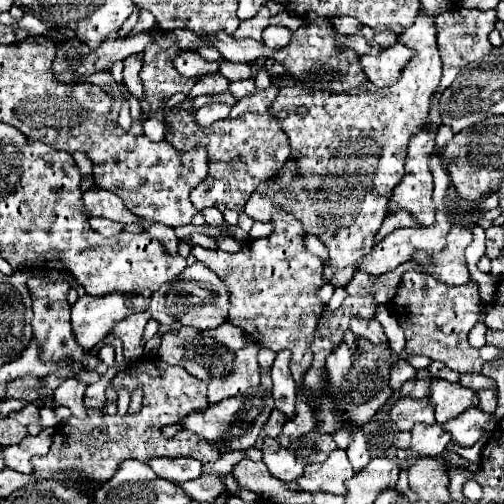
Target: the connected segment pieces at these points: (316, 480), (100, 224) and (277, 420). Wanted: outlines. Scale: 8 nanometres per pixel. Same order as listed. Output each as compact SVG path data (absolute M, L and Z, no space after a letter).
M335 449L325 463L313 463L305 467L305 473L297 479L303 491L309 493L335 493L345 495L345 481L355 475L351 461L343 449Z
M91 217L89 224L93 225L95 231L99 231L99 233L105 237L111 237L125 229L125 223L115 223L115 221L99 217Z
M275 409L275 411L271 413L271 417L267 419L267 423L263 425L263 435L267 435L267 437L277 437L277 435L281 433L285 421L287 421L287 417L285 417L279 409Z

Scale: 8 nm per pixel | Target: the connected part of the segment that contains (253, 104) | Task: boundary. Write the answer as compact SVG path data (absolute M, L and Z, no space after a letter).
M269 85L267 89L255 89L251 95L243 97L231 109L231 115L229 117L239 117L239 115L243 115L247 111L251 111L251 113L265 113L273 105L277 93L279 93L279 87L275 87L275 85Z

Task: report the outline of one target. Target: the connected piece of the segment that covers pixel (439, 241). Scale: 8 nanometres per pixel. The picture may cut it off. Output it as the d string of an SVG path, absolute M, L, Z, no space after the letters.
M439 155L431 157L431 169L433 169L433 177L435 177L435 189L433 189L435 215L437 215L435 225L433 227L425 227L425 229L395 229L381 243L375 245L373 253L369 253L369 257L365 257L365 261L361 261L361 269L359 271L367 271L367 273L373 273L373 275L383 275L383 273L393 271L401 263L411 261L415 251L425 251L425 253L433 255L433 253L439 253L439 251L445 249L445 237L447 237L447 233L451 231L451 225L453 225L449 221L449 217L447 217L447 201L443 201L445 193L447 193L447 187L449 187L449 175L441 165Z

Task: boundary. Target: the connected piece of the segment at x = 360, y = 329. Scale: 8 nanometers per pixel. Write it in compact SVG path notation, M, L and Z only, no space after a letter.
M353 319L349 327L351 327L351 331L355 335L367 337L369 341L375 341L375 343L379 343L379 341L385 343L387 341L387 337L383 333L383 327L381 327L381 323L377 319Z

